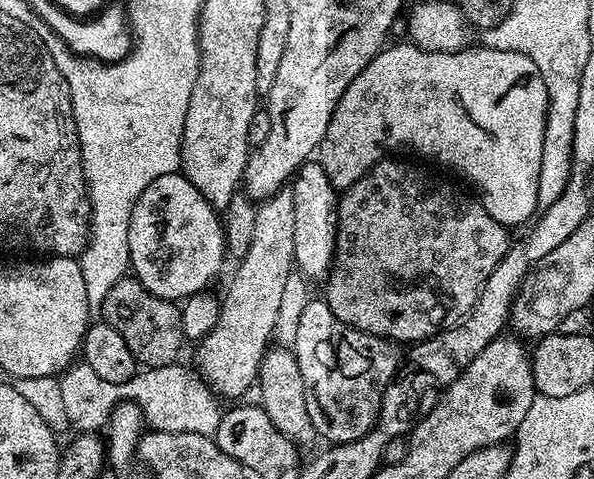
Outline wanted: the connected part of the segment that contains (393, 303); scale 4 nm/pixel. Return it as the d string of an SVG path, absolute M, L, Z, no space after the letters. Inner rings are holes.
M380 160L361 180L357 180L349 189L342 191L339 199L339 227L335 229L335 260L331 264L331 273L325 279L327 294L325 300L337 316L345 324L357 328L366 334L376 334L378 338L385 338L392 343L409 342L416 344L424 339L433 338L444 328L450 328L461 318L470 314L485 280L489 280L489 272L497 268L499 261L507 254L509 245L508 227L502 226L470 193L462 194L455 186L450 186L447 182L438 182L435 178L430 178L423 170L418 170L411 162L387 162Z

